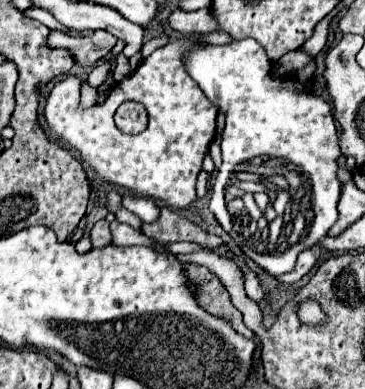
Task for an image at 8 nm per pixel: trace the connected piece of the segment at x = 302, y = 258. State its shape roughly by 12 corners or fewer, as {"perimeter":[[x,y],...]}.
{"perimeter":[[311,250],[299,254],[295,270],[279,276],[285,284],[299,282],[317,258]]}

